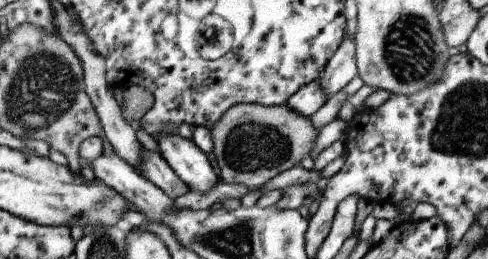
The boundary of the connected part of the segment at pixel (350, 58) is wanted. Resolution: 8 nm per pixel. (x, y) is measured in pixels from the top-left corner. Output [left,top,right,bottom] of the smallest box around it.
[317,35,355,97]

